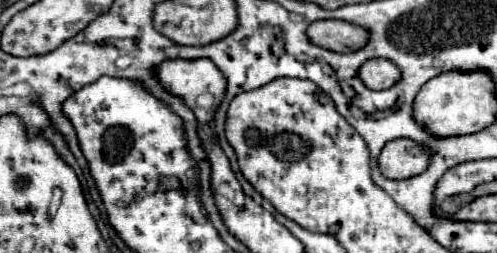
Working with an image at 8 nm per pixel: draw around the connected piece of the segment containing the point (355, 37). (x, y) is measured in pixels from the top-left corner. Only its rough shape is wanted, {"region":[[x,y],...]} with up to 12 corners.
{"region":[[327,19],[307,27],[313,43],[351,53],[367,45],[365,27]]}

